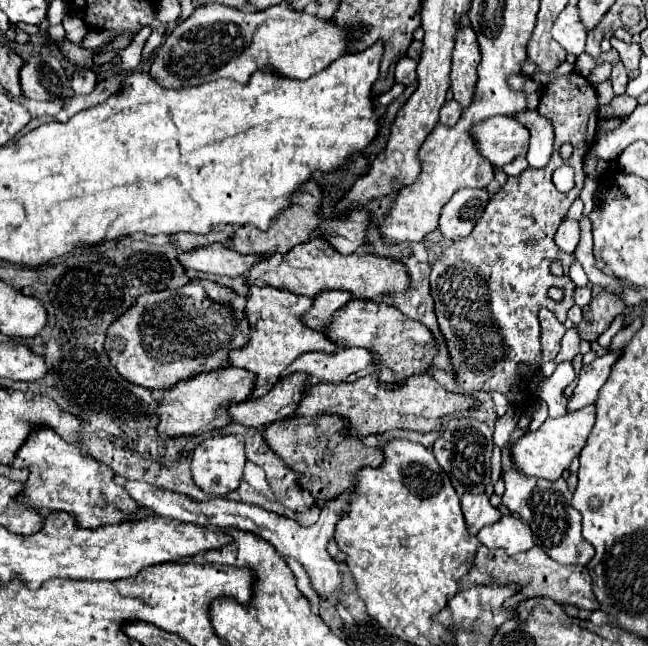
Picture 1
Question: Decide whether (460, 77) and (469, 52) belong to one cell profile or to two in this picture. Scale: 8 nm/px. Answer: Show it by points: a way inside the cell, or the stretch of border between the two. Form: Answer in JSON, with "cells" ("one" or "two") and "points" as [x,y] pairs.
{"cells":"one","points":[[466,65]]}

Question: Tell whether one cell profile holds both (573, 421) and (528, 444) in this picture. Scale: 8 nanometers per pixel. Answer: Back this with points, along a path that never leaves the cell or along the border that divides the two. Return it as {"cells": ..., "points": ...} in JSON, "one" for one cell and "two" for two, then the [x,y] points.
{"cells":"one","points":[[553,436]]}

